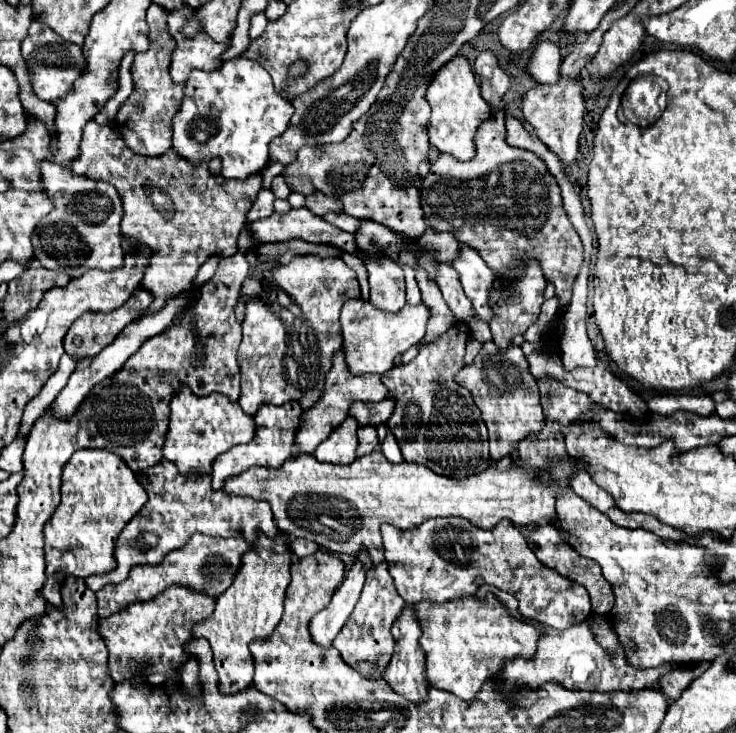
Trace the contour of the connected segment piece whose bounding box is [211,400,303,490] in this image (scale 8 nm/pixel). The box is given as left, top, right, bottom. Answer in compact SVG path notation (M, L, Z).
M297 400L285 402L283 406L271 406L271 404L263 404L259 408L259 412L255 414L255 436L251 442L247 444L237 444L231 450L223 452L215 462L213 462L213 490L221 490L223 482L229 476L241 474L251 466L269 466L269 468L277 468L283 466L289 458L293 458L293 448L295 448L295 434L301 426L301 414L303 408L299 406Z

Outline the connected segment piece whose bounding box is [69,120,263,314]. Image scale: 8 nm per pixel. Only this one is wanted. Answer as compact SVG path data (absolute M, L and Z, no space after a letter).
M89 120L87 126L83 128L83 140L81 140L81 150L75 162L69 164L69 168L75 174L83 174L91 180L97 182L107 182L115 186L123 200L123 220L121 220L121 232L129 238L129 242L135 244L145 244L151 246L153 256L151 262L145 270L141 286L151 290L155 296L155 302L147 310L147 314L159 312L163 302L171 296L177 294L179 290L187 290L191 286L191 278L195 278L199 266L211 256L211 254L221 254L221 256L231 256L237 250L237 234L245 226L245 214L251 208L251 202L257 198L259 190L263 188L261 174L251 174L245 180L227 180L223 176L213 176L207 168L205 162L191 164L189 160L181 158L173 148L163 154L163 156L143 156L135 154L129 150L121 138L121 134L107 126L97 124L95 120Z

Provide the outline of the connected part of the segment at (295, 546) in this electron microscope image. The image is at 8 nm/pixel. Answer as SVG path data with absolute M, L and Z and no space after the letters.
M293 538L289 546L291 546L293 554L295 554L295 556L299 556L299 558L311 556L311 554L315 554L315 552L319 550L317 542L309 542L309 540L303 540L303 538Z

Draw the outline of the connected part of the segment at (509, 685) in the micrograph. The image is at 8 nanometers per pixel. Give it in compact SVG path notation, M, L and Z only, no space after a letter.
M585 620L585 622L569 626L565 630L547 628L547 632L539 638L539 648L537 648L535 658L531 658L531 660L513 658L511 662L507 662L503 666L499 676L505 682L503 692L513 692L515 684L517 684L517 688L521 684L529 686L529 688L539 688L539 686L543 686L545 682L551 682L551 680L567 686L569 690L595 690L595 692L623 690L623 692L631 692L631 690L657 686L657 682L665 674L669 674L677 668L681 668L681 664L677 664L677 662L667 662L667 664L657 666L657 668L637 668L637 666L633 666L625 656L625 644L623 642L619 642L619 646L613 654L607 652L597 642L591 620Z

